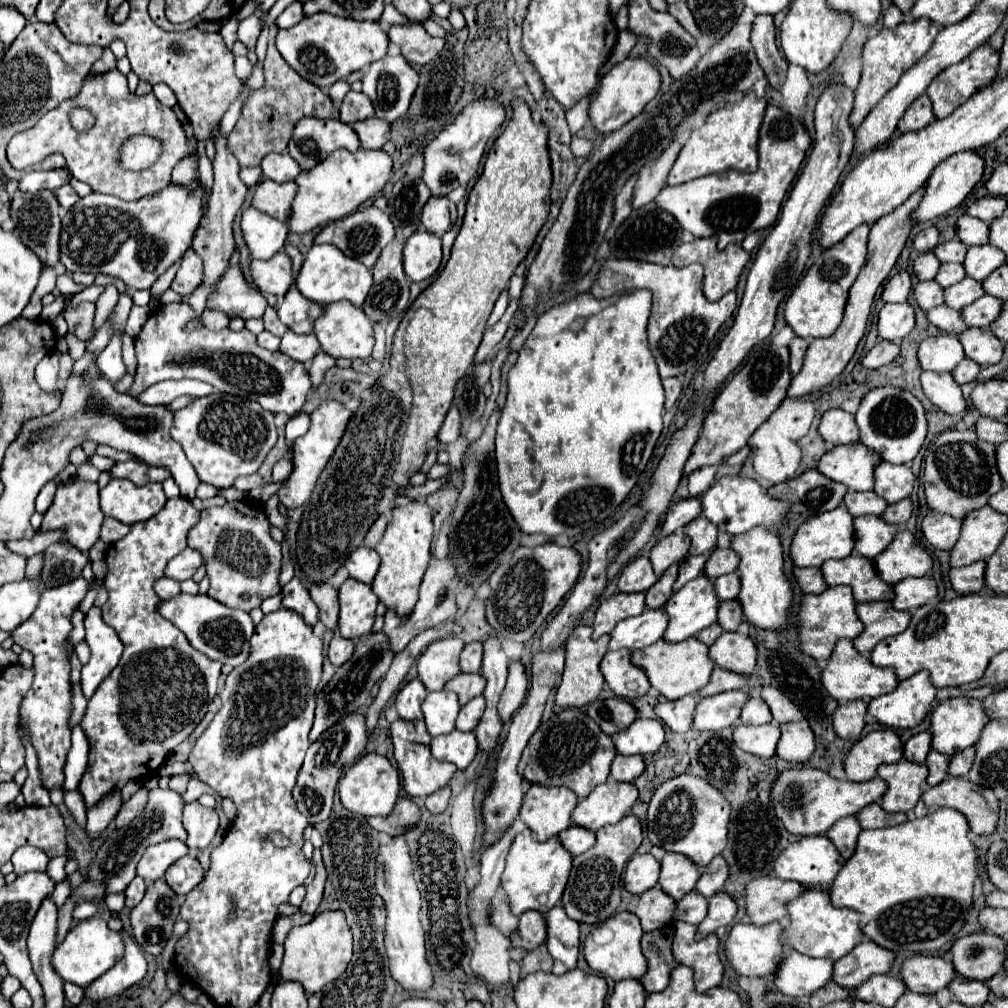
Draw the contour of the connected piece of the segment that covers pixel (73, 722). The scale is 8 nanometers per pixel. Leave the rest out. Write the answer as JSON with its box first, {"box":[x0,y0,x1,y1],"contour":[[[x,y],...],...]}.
{"box":[68,683,88,729],"contour":[[[78,683],[78,687],[71,688],[71,693],[72,712],[70,715],[70,721],[68,721],[68,727],[70,727],[70,729],[72,729],[72,727],[76,727],[76,725],[78,725],[78,721],[83,719],[88,704],[88,700],[83,695],[80,683]]]}

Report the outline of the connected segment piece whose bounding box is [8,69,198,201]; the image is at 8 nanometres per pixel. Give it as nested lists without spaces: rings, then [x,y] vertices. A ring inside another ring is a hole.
[[[114,69],[104,75],[86,77],[78,97],[60,103],[56,109],[48,111],[32,129],[22,131],[20,135],[14,135],[12,141],[8,143],[8,161],[14,169],[22,171],[34,163],[44,161],[48,155],[60,153],[68,163],[68,171],[76,179],[88,183],[96,193],[108,193],[126,201],[138,201],[146,195],[152,195],[154,191],[164,189],[170,181],[172,167],[180,159],[194,155],[196,145],[198,141],[184,133],[182,123],[178,121],[178,117],[170,107],[164,107],[162,103],[158,103],[154,93],[148,93],[142,97],[132,95],[128,91],[127,78],[118,69]],[[74,107],[84,107],[94,113],[96,123],[90,131],[78,133],[70,125],[68,115]],[[132,135],[150,135],[164,141],[164,153],[158,159],[158,163],[142,171],[126,171],[118,167],[120,147]]]

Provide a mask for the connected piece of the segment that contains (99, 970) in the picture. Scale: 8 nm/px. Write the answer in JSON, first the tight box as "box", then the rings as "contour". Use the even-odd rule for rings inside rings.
{"box":[52,917,124,987],"contour":[[[92,917],[76,923],[68,931],[66,939],[56,947],[52,955],[52,963],[64,981],[76,983],[80,987],[88,987],[94,979],[98,979],[102,973],[114,967],[122,957],[124,957],[124,941],[120,931],[112,931],[104,919]]]}

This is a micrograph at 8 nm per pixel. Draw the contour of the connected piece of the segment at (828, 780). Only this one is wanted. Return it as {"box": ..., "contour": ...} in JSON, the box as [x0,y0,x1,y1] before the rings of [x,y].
{"box":[772,767,886,835],"contour":[[[788,767],[778,773],[772,783],[772,807],[776,817],[784,827],[794,835],[824,835],[838,819],[856,815],[862,807],[882,799],[886,783],[880,777],[874,777],[864,783],[840,781],[830,777],[826,771],[812,767]]]}

